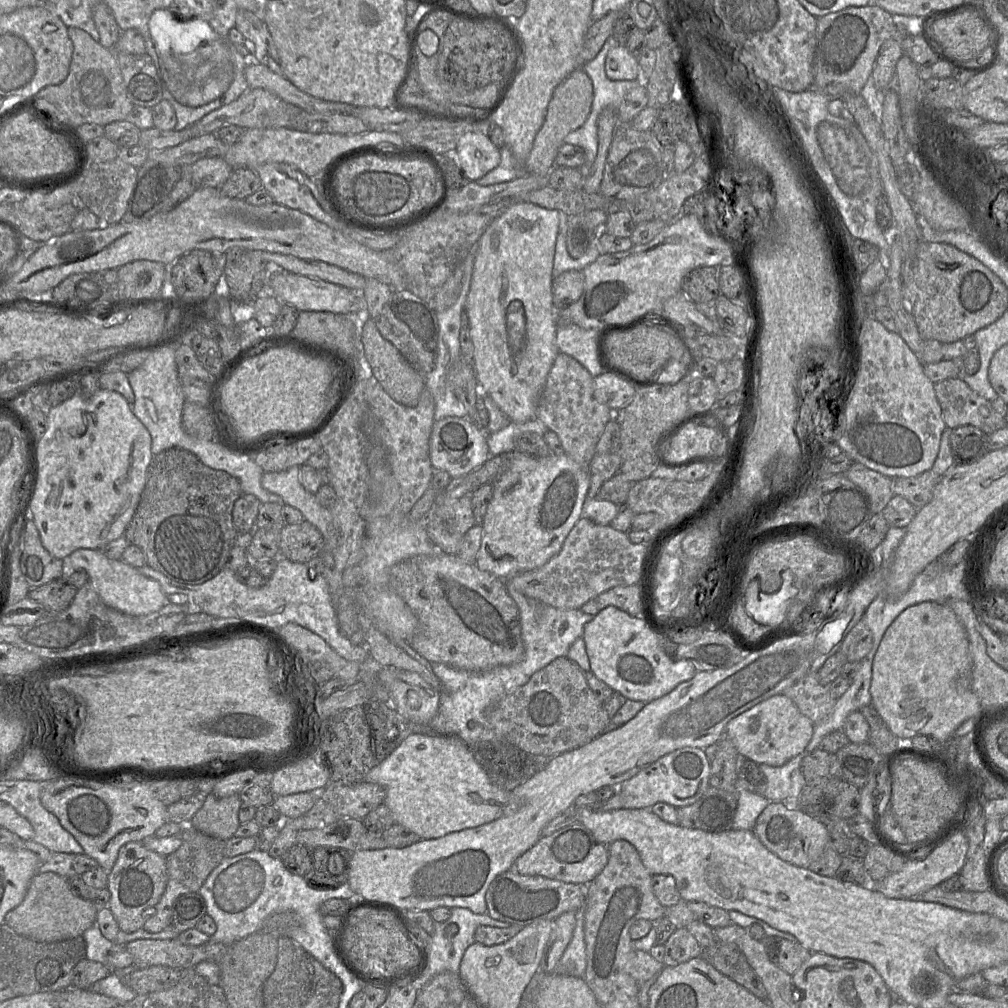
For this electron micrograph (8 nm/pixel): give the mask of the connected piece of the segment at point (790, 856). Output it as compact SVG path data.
M780 801L769 802L758 816L754 832L761 843L781 860L802 868L809 868L829 845L829 831L822 822L794 804Z

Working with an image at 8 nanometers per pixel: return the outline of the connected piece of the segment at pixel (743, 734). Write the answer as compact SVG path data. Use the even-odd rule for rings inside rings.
M780 693L731 719L725 727L725 737L733 743L743 758L757 764L777 767L804 751L813 730L814 723L799 711L789 697Z

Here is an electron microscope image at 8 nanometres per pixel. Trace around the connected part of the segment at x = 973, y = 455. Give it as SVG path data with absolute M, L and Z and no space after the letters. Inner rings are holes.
M973 425L951 430L950 447L954 464L969 464L987 452L987 435Z

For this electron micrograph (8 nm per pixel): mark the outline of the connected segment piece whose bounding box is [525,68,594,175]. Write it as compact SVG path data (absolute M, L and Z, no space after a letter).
M578 68L571 72L555 89L547 107L544 123L534 139L534 145L525 163L528 174L547 175L555 166L558 149L564 144L564 138L570 132L581 127L592 107L593 84L590 77Z

